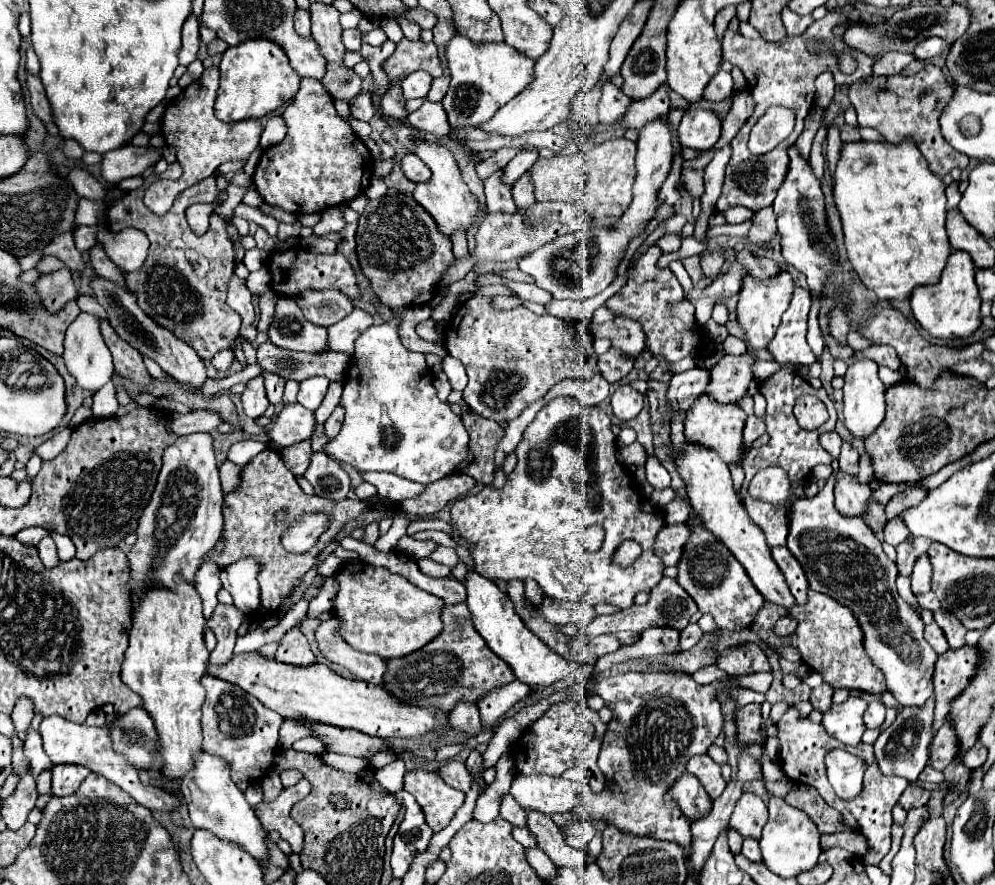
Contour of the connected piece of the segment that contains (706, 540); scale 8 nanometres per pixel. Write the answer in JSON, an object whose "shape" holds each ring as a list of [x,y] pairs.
{"shape":[[[690,518],[688,528],[692,532],[684,552],[682,560],[678,560],[678,576],[676,582],[696,600],[696,606],[700,612],[714,616],[718,628],[722,630],[744,630],[754,622],[754,616],[760,612],[762,604],[766,602],[764,596],[750,584],[750,578],[746,576],[746,570],[734,554],[706,528],[702,528],[700,520]]]}

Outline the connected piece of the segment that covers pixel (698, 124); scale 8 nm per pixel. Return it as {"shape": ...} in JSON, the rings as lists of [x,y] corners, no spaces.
{"shape":[[[690,110],[682,116],[676,136],[682,148],[710,150],[720,138],[720,118],[710,110]]]}

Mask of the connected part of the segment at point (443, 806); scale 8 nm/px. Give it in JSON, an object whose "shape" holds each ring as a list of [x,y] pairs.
{"shape":[[[422,768],[406,772],[404,790],[408,790],[416,798],[426,816],[426,824],[434,832],[444,830],[464,802],[462,792],[448,786],[436,772]]]}

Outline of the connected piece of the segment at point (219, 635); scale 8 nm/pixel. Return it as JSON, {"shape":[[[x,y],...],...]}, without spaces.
{"shape":[[[218,604],[208,626],[212,628],[212,632],[216,634],[216,648],[210,652],[210,664],[214,666],[222,666],[226,664],[226,660],[230,660],[232,656],[232,648],[238,636],[238,628],[240,624],[246,620],[246,616],[236,608],[236,606],[224,606]]]}

